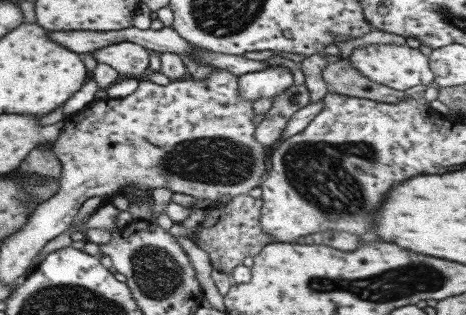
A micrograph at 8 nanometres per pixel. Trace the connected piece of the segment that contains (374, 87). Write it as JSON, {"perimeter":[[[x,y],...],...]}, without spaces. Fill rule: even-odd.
{"perimeter":[[[339,57],[337,62],[325,66],[322,77],[327,91],[340,95],[373,100],[384,104],[398,104],[406,102],[410,98],[404,91],[389,88],[385,84],[371,82],[369,78],[361,76],[361,72],[357,72],[353,68],[349,58]]]}

